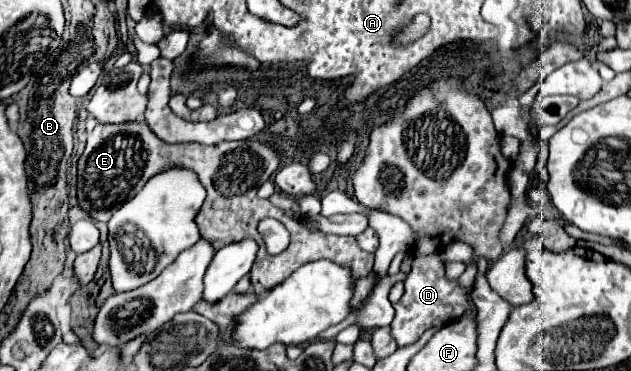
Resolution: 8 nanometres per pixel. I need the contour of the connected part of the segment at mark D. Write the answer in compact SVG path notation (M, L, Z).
M429 255L413 259L411 273L405 279L405 293L393 307L395 319L391 323L391 337L395 339L397 347L407 347L413 345L429 327L447 325L459 319L471 307L471 301L469 291L463 291L457 281L447 281L445 265L439 255Z

